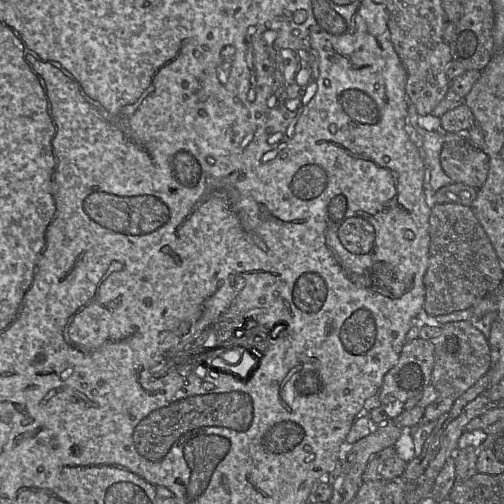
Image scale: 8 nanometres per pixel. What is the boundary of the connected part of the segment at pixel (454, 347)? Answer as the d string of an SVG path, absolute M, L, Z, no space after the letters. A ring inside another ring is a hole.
M469 320L448 322L441 328L440 335L430 340L435 349L431 384L439 395L424 408L425 418L421 421L421 425L436 421L441 415L448 413L454 402L491 367L491 348L488 339Z

